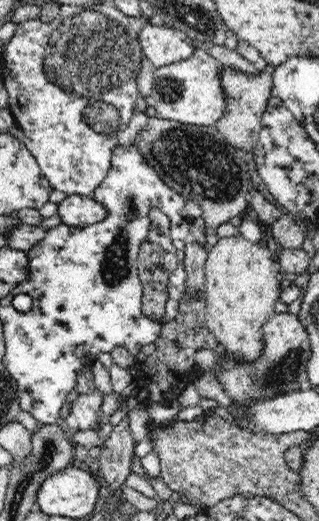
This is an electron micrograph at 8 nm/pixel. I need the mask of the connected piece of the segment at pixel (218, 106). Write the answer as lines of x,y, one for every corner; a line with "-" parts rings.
195,46
189,58
155,69
151,94
155,100
155,116
181,124
215,126
223,116
226,105
226,96
220,81
220,72
224,68
224,64
205,49

